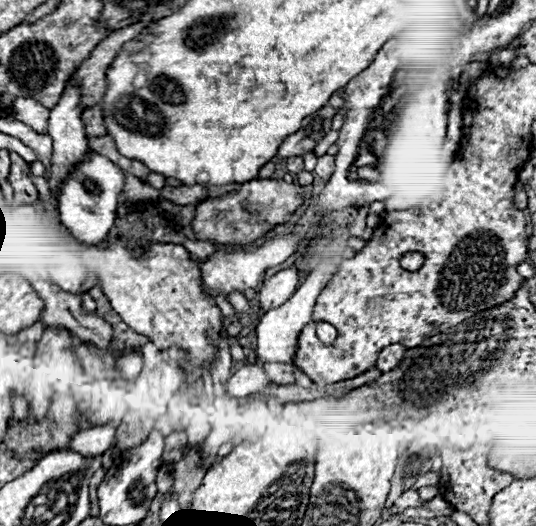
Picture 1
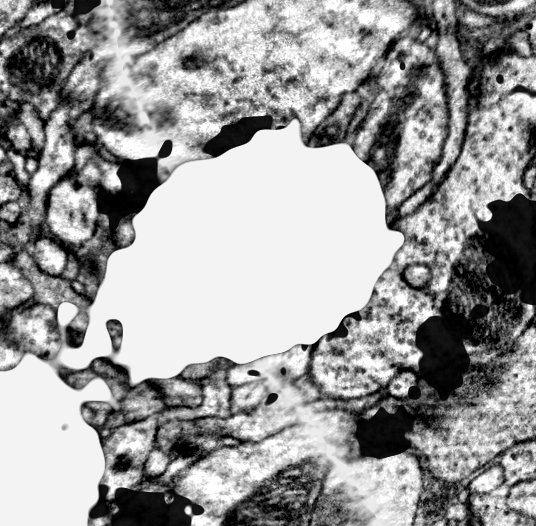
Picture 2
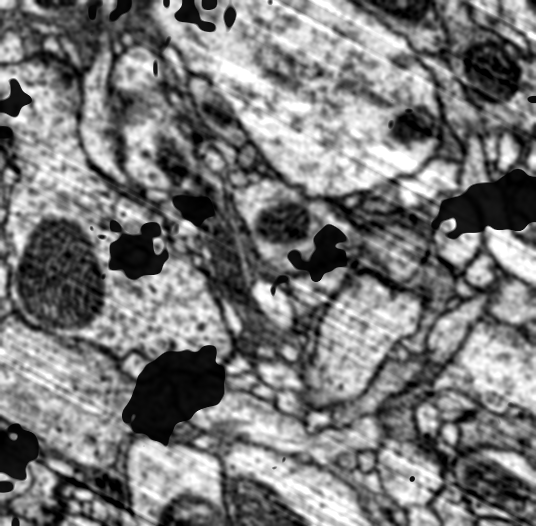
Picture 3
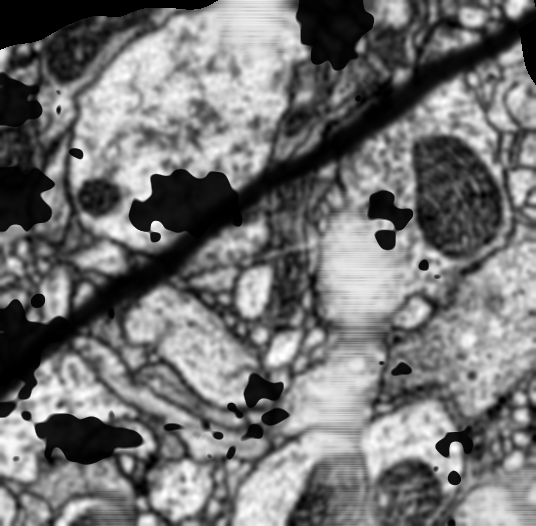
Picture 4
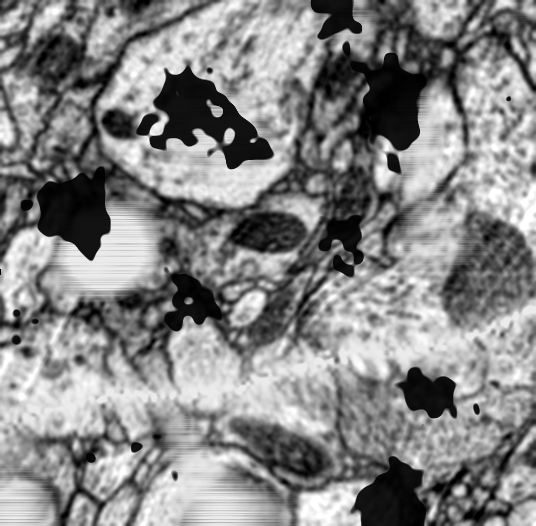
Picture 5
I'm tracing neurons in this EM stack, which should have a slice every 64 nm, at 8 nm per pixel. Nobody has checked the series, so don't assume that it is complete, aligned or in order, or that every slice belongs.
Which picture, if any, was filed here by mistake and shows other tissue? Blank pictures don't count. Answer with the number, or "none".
none

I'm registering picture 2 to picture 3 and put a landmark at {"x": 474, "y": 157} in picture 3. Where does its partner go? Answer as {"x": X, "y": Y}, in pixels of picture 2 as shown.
{"x": 53, "y": 149}

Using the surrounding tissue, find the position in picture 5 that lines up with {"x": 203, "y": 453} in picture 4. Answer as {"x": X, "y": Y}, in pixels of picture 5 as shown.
{"x": 138, "y": 437}

